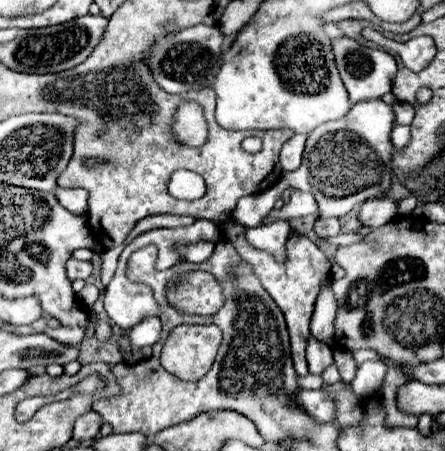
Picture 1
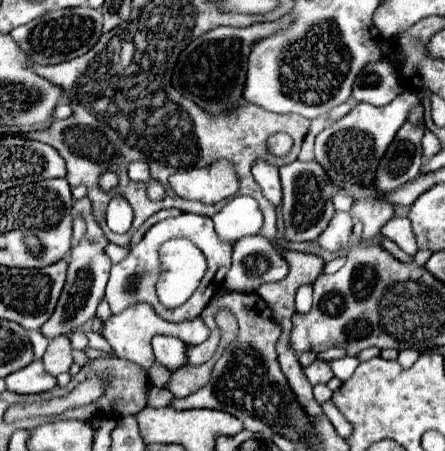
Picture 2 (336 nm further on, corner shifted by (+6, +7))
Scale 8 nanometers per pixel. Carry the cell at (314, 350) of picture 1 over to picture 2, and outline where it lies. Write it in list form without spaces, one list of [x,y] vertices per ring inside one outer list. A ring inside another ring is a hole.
[[[316,359],[312,365],[308,365],[308,367],[304,369],[304,373],[306,373],[306,377],[308,377],[308,381],[310,381],[312,385],[328,383],[328,381],[334,377],[330,365],[328,365],[326,361],[318,361],[318,359]]]

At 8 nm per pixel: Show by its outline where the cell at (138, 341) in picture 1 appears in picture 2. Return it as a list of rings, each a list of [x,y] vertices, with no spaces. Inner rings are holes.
[[[158,335],[152,339],[152,347],[154,347],[154,355],[156,361],[166,367],[168,371],[180,369],[186,365],[186,349],[188,345],[184,341],[180,341],[178,337],[168,337],[168,335]]]

